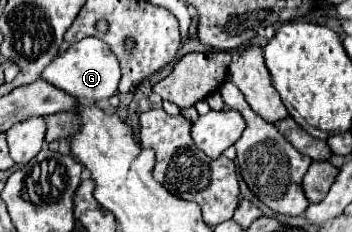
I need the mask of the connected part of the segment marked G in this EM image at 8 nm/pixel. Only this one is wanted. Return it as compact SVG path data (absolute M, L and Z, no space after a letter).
M88 36L88 38L72 44L66 52L58 54L54 58L54 62L48 68L44 68L42 78L46 82L50 82L52 86L64 90L66 94L76 96L78 100L100 102L100 100L106 100L116 94L118 80L120 80L120 68L118 68L118 60L110 52L110 48L102 40Z

